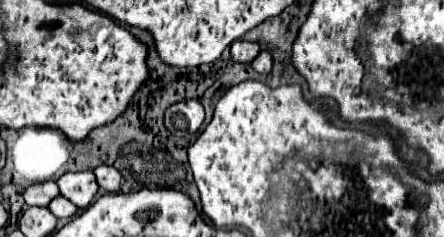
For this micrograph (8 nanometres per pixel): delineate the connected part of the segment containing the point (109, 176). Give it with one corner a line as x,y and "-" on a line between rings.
99,165
93,173
97,175
97,183
99,183
101,189
105,189
109,193
117,193
119,191
123,177
121,177
121,173
115,167
111,167
111,165

